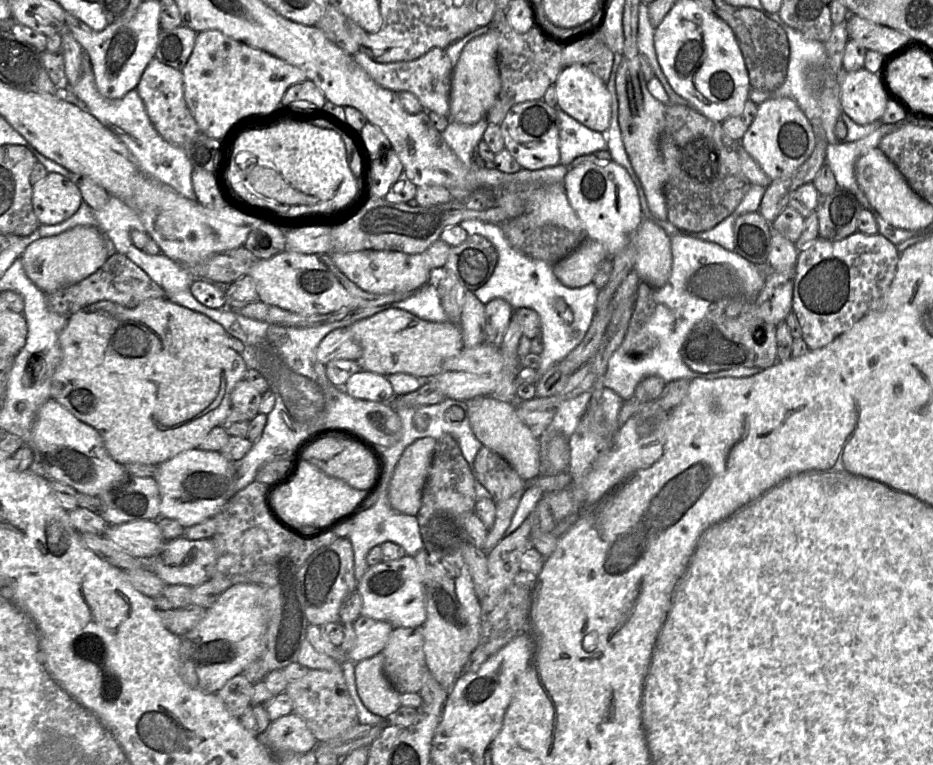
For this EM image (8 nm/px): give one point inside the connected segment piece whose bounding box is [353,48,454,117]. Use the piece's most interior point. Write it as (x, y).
(428, 77)

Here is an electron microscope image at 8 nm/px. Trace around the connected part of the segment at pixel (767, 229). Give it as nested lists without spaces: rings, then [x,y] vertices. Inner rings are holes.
[[[759,212],[739,216],[734,224],[736,252],[750,263],[768,265],[771,225]]]

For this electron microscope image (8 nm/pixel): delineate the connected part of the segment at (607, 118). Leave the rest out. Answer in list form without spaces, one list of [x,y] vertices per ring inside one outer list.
[[[585,64],[564,66],[555,83],[557,107],[591,130],[606,133],[611,121],[611,94]]]

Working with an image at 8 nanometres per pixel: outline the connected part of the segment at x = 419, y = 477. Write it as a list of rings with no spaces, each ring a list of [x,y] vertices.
[[[433,437],[420,438],[402,452],[388,487],[388,499],[395,511],[418,514],[436,443]]]

